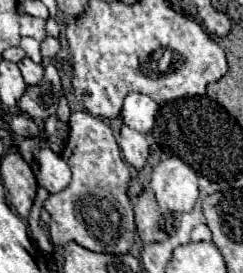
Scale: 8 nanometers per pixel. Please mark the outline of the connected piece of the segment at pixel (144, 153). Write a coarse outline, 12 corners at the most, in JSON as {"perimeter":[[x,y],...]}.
{"perimeter":[[122,126],[124,160],[142,170],[148,158],[146,136]]}

